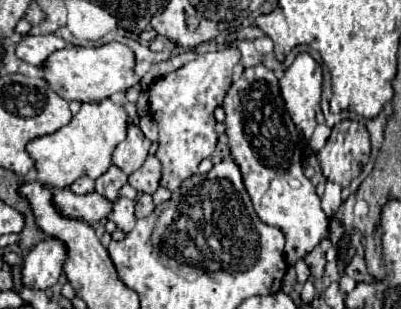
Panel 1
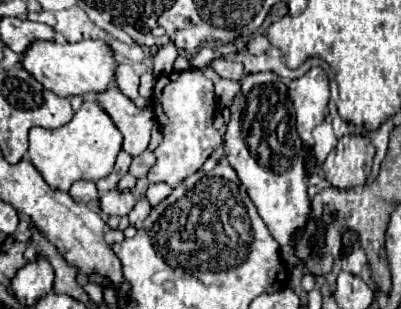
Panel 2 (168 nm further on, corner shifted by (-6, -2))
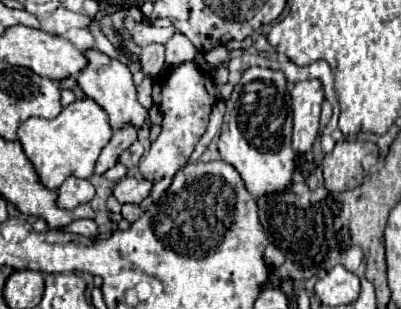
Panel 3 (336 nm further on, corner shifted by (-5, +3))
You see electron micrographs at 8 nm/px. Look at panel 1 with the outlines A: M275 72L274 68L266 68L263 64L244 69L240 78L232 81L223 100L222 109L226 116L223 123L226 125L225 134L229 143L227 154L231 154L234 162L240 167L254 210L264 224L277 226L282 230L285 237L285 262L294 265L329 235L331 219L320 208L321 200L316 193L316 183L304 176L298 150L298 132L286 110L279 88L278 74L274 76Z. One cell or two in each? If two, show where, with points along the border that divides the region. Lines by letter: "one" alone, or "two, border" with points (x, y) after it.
A: one

